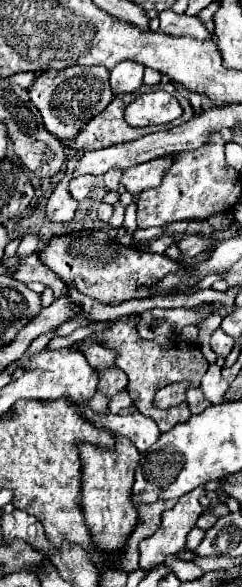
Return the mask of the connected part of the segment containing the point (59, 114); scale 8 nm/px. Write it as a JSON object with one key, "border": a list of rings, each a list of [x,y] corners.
{"border":[[[73,65],[73,67],[67,67],[63,73],[51,71],[51,73],[39,75],[29,89],[29,97],[39,109],[45,127],[59,139],[71,139],[79,133],[79,129],[89,119],[99,115],[111,103],[113,91],[109,87],[109,71],[105,67]]]}

